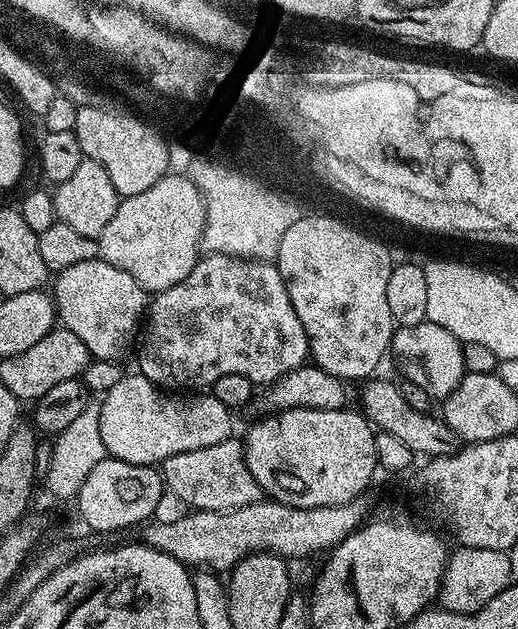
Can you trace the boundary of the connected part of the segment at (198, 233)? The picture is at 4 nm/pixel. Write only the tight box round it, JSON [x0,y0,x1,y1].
[97,173,206,293]

